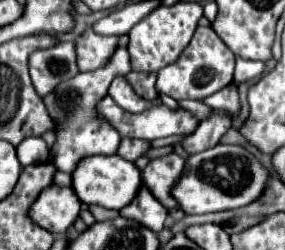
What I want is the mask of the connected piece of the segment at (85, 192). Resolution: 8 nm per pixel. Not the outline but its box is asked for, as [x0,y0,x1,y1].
[73,155,143,211]

